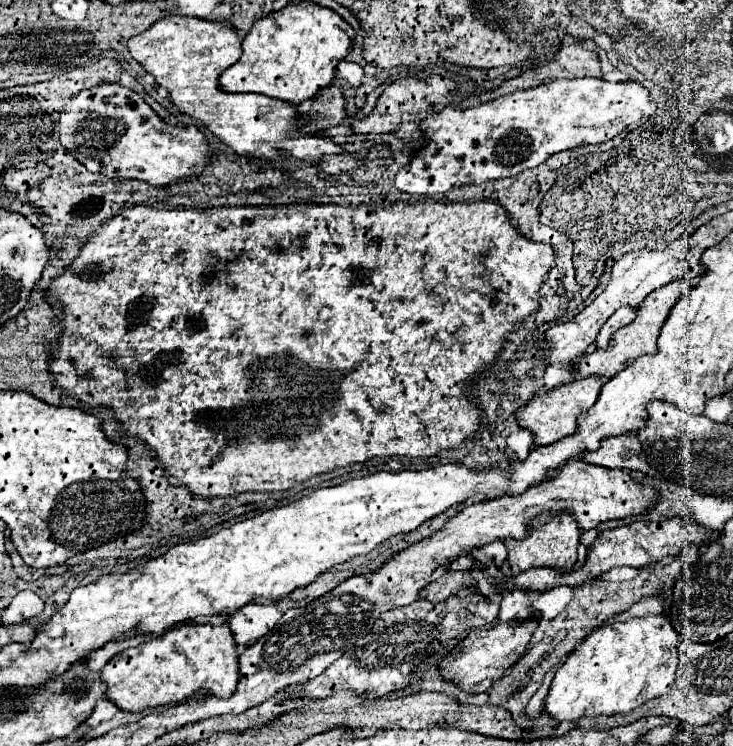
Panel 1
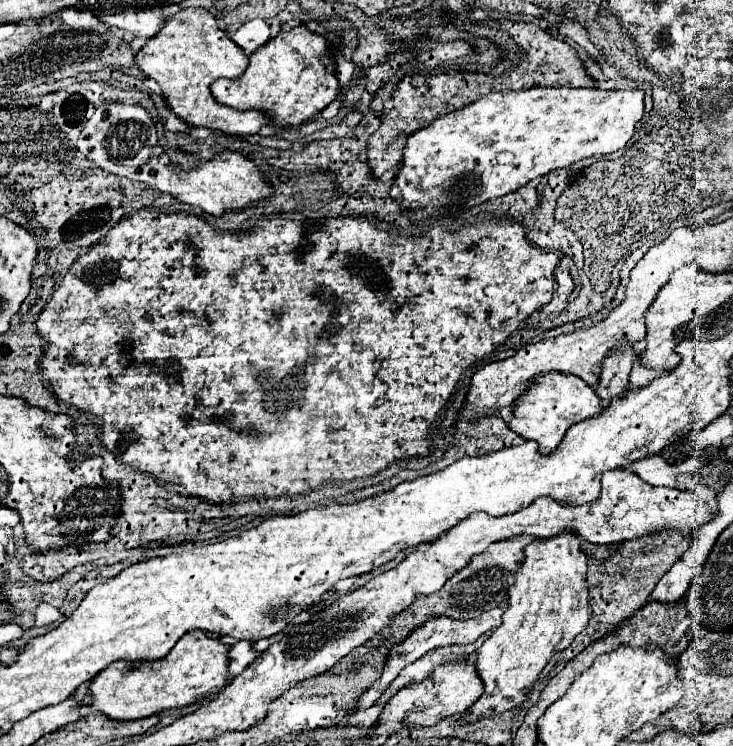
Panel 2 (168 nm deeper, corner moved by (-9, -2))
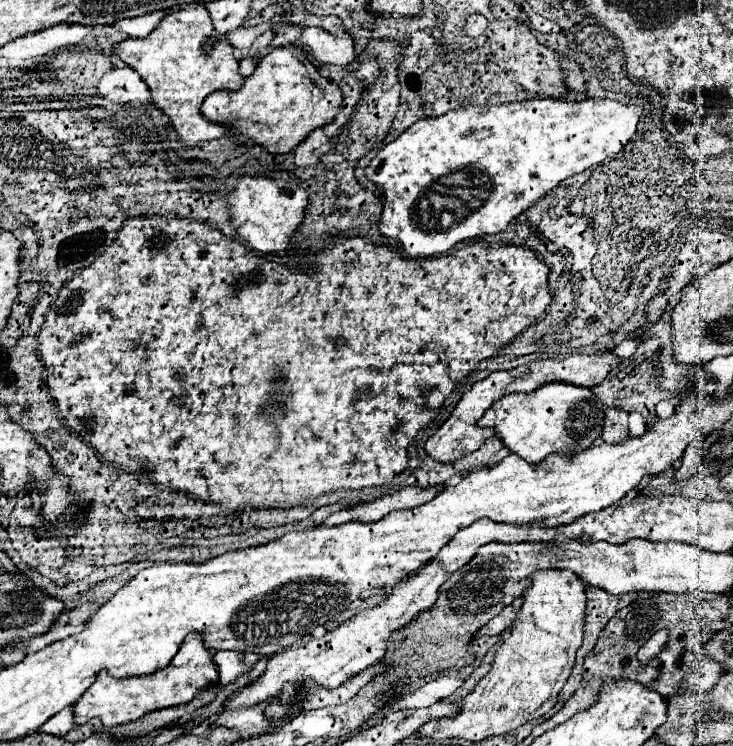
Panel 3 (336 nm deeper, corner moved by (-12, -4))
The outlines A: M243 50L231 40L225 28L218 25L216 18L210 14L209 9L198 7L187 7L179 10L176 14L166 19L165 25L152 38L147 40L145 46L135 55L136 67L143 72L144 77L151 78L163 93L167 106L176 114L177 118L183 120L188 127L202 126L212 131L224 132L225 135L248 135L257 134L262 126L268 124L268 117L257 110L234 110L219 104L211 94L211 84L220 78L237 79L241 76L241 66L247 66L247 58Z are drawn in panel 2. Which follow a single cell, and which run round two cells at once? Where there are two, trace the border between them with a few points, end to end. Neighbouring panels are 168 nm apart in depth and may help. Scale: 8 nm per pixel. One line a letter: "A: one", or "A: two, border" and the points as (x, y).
A: one

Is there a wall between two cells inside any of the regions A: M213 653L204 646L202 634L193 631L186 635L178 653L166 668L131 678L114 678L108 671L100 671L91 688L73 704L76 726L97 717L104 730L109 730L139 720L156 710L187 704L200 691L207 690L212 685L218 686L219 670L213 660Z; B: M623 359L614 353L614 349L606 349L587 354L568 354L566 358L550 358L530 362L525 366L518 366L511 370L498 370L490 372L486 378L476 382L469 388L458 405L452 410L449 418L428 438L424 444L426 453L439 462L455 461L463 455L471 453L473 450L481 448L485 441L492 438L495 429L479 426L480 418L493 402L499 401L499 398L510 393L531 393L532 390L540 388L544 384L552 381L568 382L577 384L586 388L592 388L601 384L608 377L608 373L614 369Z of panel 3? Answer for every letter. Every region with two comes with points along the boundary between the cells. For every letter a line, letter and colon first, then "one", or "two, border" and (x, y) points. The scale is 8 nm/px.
A: one
B: one

